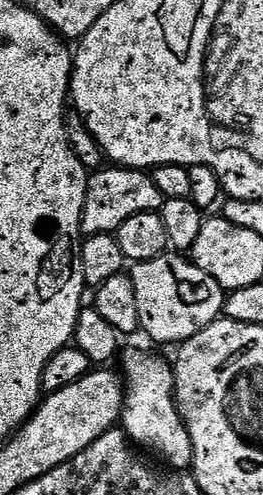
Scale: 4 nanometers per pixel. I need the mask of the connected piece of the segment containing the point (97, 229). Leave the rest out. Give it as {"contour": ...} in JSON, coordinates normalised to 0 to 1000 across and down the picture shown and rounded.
{"contour":[[[388,337],[365,345],[342,347],[338,368],[331,370],[331,394],[316,402],[316,434],[308,436],[308,467],[323,479],[357,479],[361,475],[392,475],[395,471],[441,473],[452,459],[468,459],[468,451],[483,451],[483,442],[498,442],[498,434],[529,434],[532,430],[593,430],[612,416],[627,412],[635,400],[605,386],[605,378],[589,378],[578,356],[548,341],[483,341],[471,337]]]}

